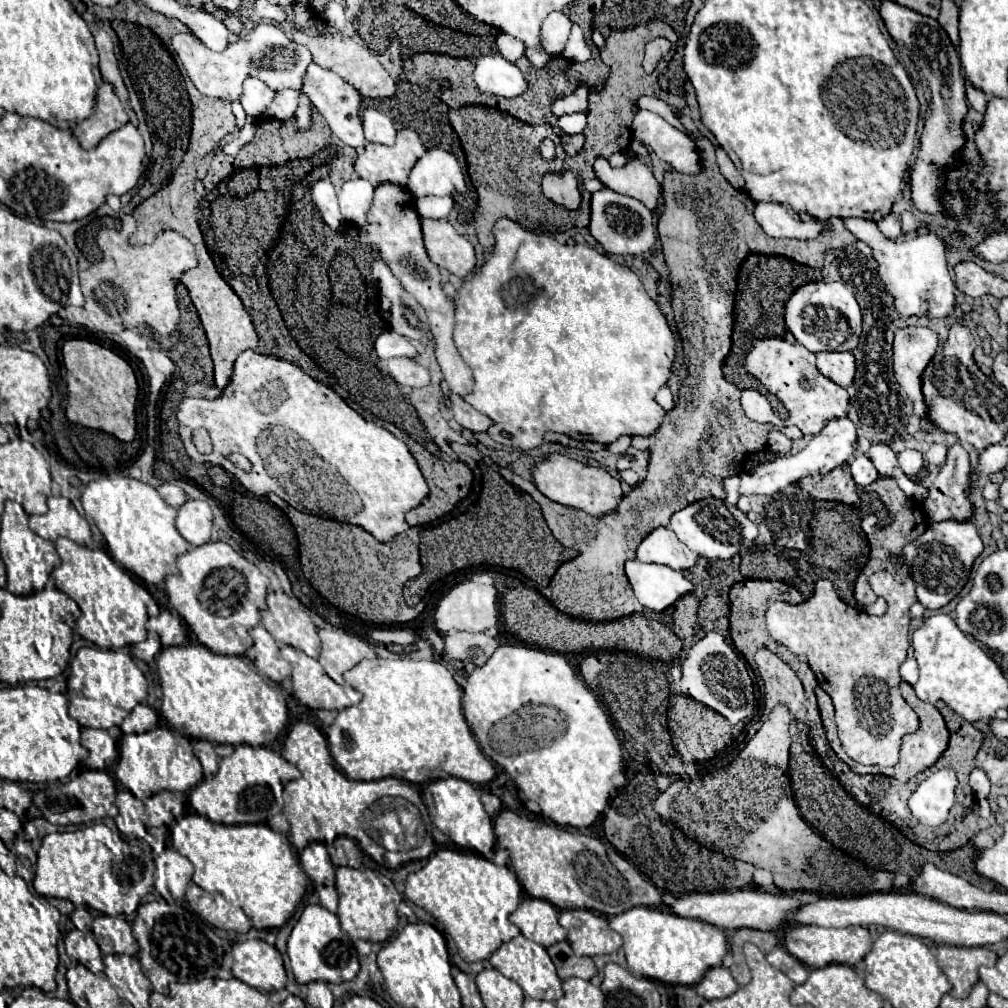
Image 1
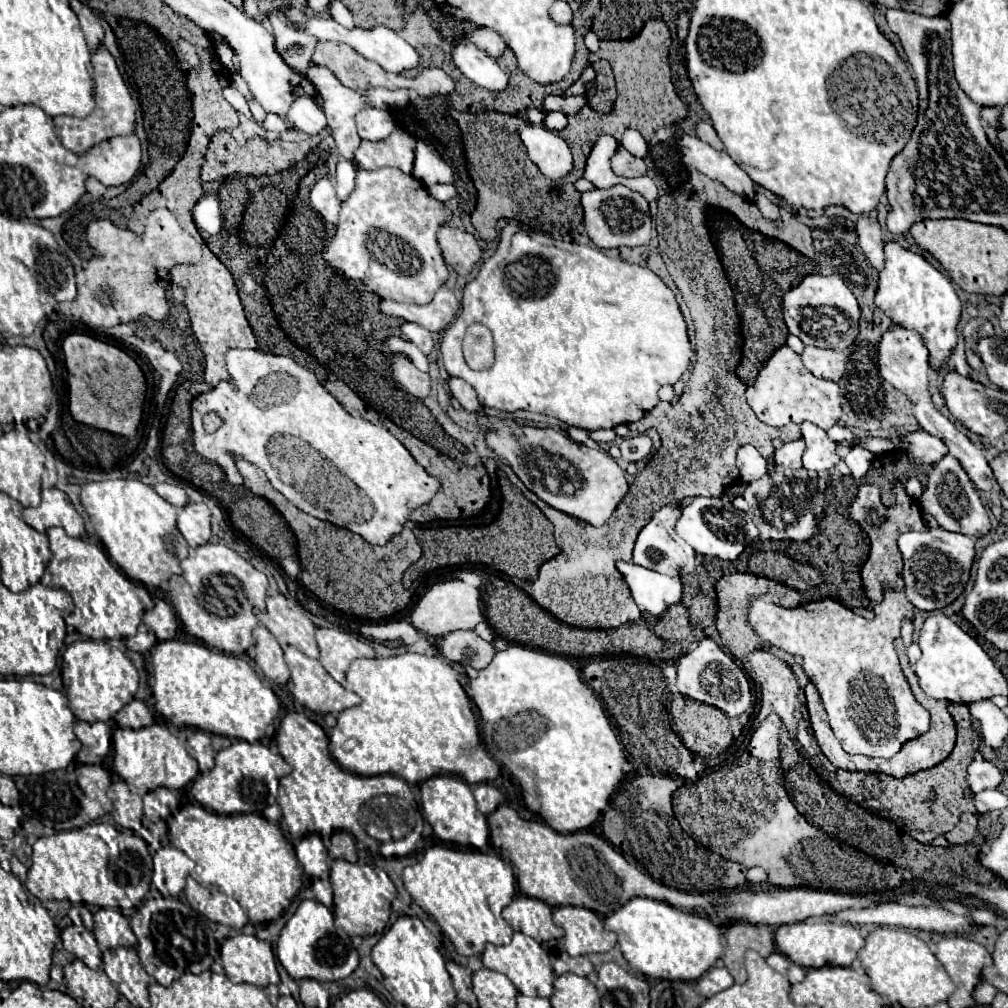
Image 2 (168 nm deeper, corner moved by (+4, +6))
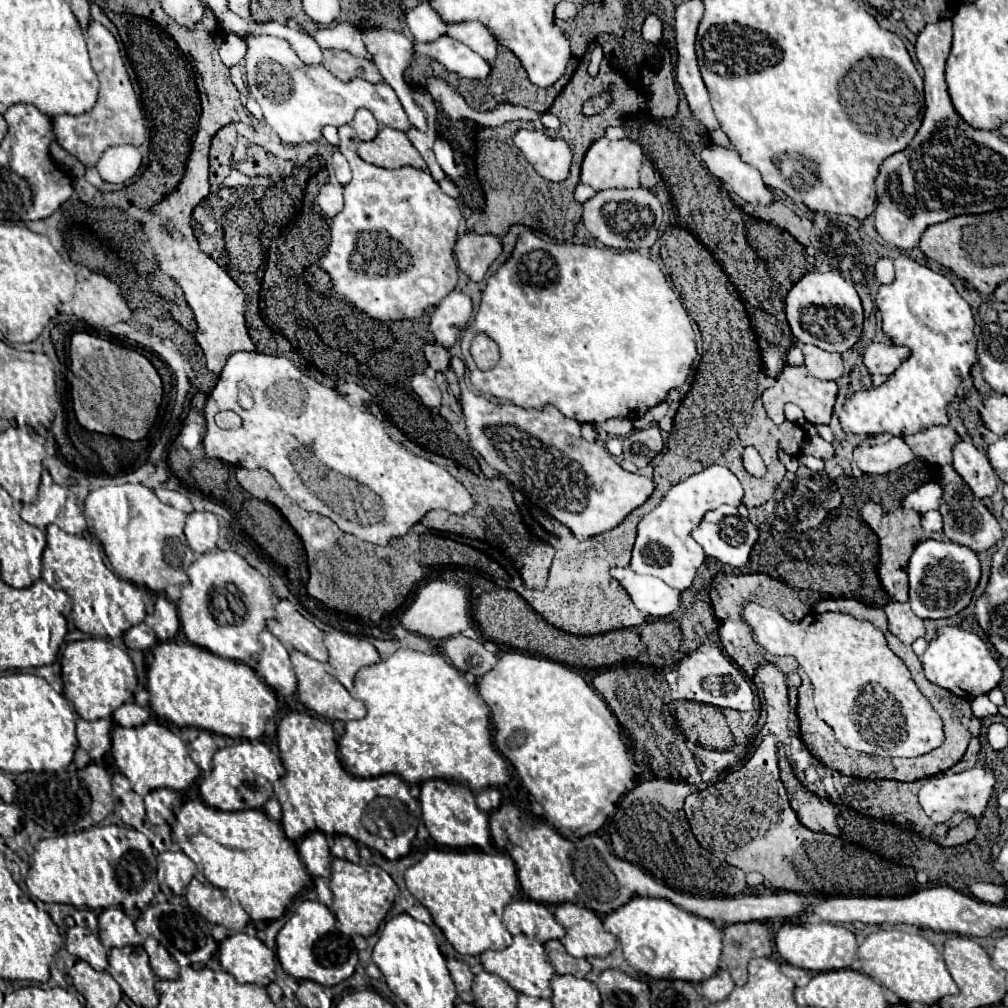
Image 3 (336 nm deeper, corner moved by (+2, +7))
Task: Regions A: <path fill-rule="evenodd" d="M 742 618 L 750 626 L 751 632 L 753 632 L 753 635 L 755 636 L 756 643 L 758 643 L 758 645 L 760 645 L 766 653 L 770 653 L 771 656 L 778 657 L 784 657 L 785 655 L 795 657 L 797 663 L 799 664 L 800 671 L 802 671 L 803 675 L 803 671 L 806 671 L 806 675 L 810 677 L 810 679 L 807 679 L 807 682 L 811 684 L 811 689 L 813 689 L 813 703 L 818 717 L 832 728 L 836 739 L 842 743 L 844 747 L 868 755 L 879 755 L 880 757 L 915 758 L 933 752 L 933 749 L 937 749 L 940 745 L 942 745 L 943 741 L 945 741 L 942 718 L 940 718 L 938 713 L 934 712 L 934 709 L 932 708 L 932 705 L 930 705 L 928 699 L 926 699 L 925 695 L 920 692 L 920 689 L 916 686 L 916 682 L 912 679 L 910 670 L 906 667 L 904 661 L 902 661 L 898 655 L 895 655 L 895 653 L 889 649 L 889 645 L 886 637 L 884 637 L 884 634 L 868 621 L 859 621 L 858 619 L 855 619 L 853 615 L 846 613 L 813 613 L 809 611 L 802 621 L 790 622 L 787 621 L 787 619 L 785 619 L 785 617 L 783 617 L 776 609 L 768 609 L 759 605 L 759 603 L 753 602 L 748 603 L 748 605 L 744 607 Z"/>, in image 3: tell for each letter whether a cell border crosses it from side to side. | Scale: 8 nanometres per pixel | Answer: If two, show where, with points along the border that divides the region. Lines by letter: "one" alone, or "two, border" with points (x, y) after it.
A: one

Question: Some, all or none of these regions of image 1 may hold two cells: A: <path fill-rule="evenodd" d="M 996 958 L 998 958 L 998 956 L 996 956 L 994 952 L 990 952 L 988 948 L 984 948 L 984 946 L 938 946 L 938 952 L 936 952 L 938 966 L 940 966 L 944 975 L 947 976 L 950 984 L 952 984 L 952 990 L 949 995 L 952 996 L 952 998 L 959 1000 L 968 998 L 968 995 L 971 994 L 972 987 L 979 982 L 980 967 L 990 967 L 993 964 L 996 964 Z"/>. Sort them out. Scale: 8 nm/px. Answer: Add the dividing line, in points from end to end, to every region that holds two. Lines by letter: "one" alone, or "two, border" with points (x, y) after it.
A: one

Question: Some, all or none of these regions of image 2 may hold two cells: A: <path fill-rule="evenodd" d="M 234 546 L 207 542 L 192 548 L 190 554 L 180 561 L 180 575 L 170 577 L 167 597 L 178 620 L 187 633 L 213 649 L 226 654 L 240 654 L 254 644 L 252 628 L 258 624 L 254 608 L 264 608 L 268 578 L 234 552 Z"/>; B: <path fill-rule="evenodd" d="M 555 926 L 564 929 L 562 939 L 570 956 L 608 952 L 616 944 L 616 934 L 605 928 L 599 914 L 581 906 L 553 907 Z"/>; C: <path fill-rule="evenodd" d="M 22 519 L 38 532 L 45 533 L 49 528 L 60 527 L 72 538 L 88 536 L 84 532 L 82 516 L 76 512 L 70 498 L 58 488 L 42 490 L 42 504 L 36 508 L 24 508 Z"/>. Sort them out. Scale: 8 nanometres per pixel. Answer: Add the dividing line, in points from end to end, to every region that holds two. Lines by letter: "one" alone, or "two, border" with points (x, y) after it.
A: one
B: one
C: one

